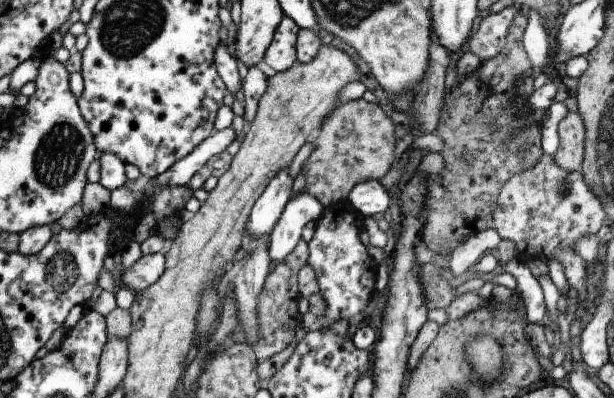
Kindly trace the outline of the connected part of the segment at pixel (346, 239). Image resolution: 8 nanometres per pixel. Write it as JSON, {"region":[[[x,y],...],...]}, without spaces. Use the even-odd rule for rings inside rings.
{"region":[[[340,200],[336,203],[330,204],[330,206],[324,206],[321,211],[321,216],[318,220],[315,220],[315,230],[312,238],[307,244],[307,264],[312,268],[314,272],[317,288],[320,295],[326,303],[326,311],[322,316],[317,318],[316,326],[321,330],[326,330],[332,326],[332,322],[344,318],[348,320],[348,332],[346,336],[352,338],[355,330],[360,328],[360,320],[364,316],[364,310],[366,310],[366,304],[374,292],[374,282],[376,282],[376,262],[368,254],[366,247],[360,243],[358,235],[363,231],[363,218],[364,215],[360,212],[356,212],[356,209],[350,206],[347,200]]]}

